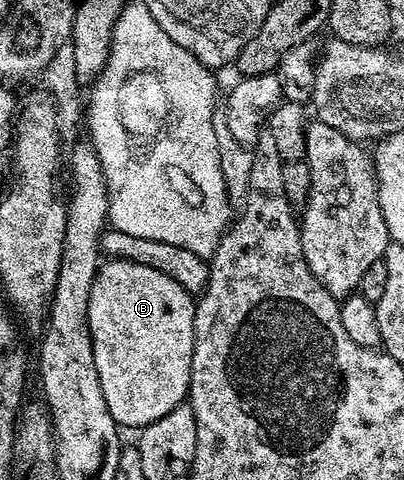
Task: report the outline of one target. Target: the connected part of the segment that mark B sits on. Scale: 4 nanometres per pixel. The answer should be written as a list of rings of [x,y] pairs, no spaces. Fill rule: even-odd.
[[[113,259],[104,262],[89,293],[89,329],[93,345],[93,361],[105,393],[105,405],[120,428],[142,429],[153,421],[161,421],[165,413],[177,409],[188,398],[191,389],[191,366],[195,352],[196,300],[177,281],[137,265],[133,261]]]

